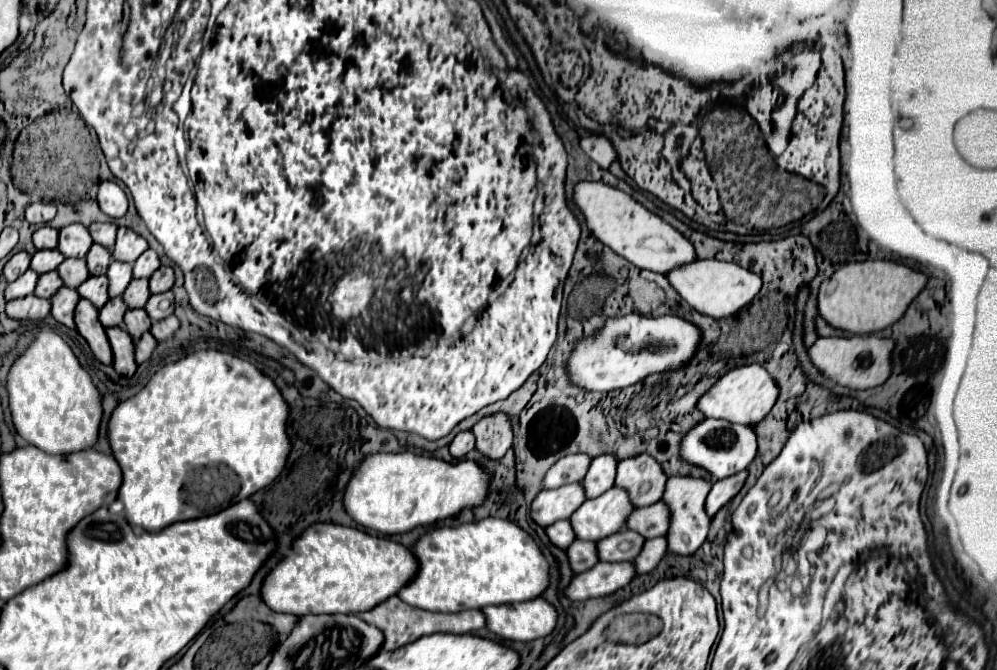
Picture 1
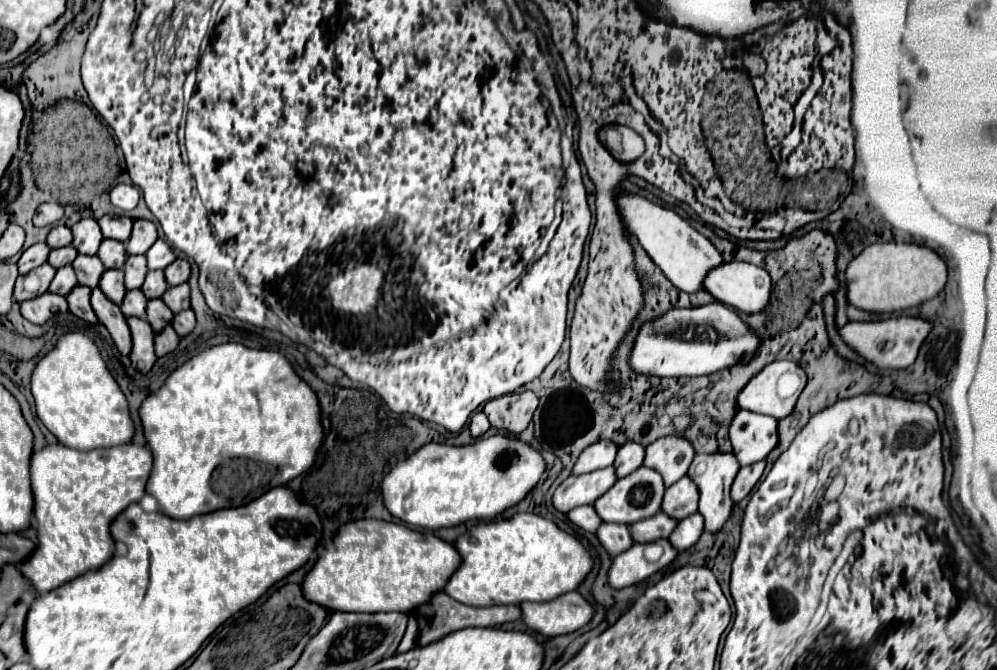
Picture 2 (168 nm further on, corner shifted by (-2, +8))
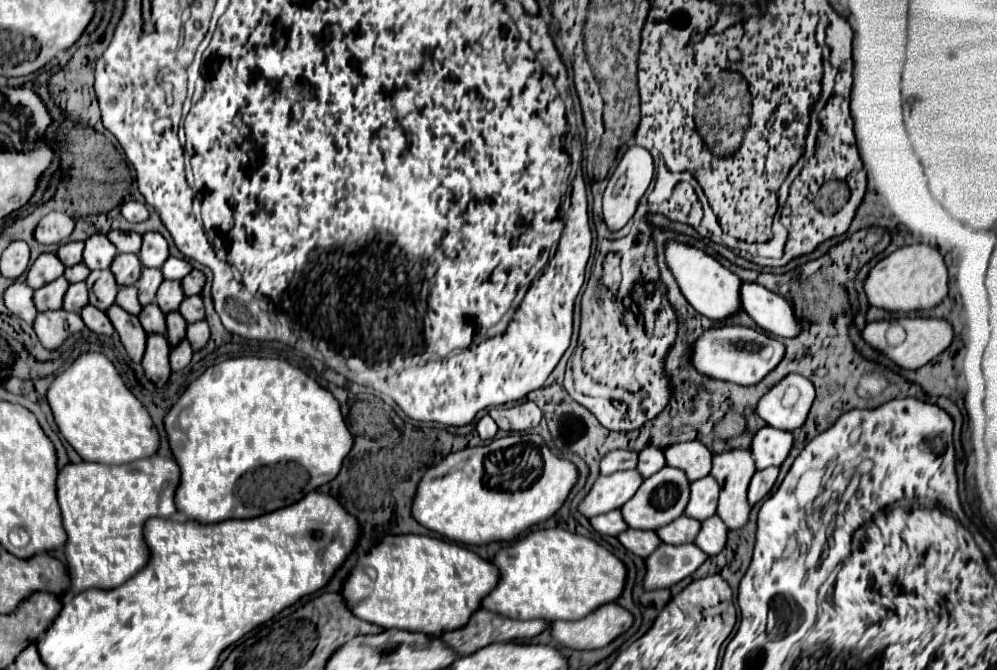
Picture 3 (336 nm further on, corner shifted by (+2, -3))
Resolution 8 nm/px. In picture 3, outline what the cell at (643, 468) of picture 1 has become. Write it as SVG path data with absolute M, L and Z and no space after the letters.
M699 440L673 444L665 448L667 466L675 466L687 472L689 480L699 480L709 474L713 452Z

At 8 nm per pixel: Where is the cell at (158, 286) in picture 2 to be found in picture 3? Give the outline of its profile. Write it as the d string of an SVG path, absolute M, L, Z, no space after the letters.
M165 280L157 292L157 306L163 312L173 312L181 306L181 300L185 300L185 294L181 294L181 282Z

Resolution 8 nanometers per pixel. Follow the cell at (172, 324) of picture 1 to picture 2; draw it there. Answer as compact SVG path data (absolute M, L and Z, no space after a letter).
M185 309L181 313L175 313L173 315L173 321L171 321L171 327L179 333L179 335L187 335L193 331L195 327L195 315L191 309Z

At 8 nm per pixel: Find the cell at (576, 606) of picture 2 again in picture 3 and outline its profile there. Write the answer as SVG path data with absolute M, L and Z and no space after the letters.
M619 604L597 608L591 616L577 622L555 622L553 638L573 650L597 650L611 644L635 622L635 616Z

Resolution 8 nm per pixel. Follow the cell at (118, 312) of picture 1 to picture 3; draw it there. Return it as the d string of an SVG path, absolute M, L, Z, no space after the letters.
M157 304L145 306L139 320L149 334L165 334L165 314L157 308Z

